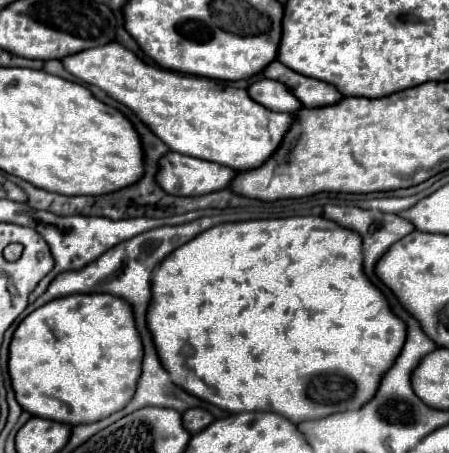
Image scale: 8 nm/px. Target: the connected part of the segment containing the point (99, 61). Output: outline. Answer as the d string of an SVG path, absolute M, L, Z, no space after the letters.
M113 42L111 46L99 46L99 50L83 50L83 54L71 54L71 58L63 58L63 66L79 80L87 82L87 84L93 84L101 90L105 90L113 100L117 100L119 104L127 106L157 138L161 138L173 152L179 152L179 154L187 154L187 156L193 156L193 158L201 158L201 160L209 160L209 162L217 162L217 164L223 164L227 168L233 168L233 170L249 170L249 168L257 168L261 166L273 152L275 148L279 146L285 130L289 128L293 116L291 114L283 114L283 112L271 112L263 106L259 106L257 102L253 102L249 96L247 96L247 90L243 88L233 88L233 86L227 86L223 82L217 82L217 80L209 80L209 78L199 78L199 76L187 76L187 74L177 74L177 72L171 72L171 70L163 70L163 68L155 68L155 66L149 66L145 64L143 60L139 60L131 50L123 48L121 44Z

